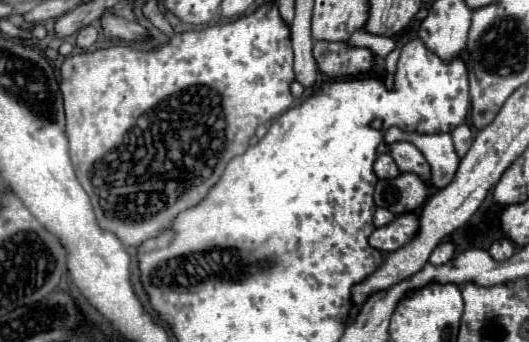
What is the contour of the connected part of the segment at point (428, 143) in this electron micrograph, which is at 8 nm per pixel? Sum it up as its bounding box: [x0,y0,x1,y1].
[406,134,460,188]

